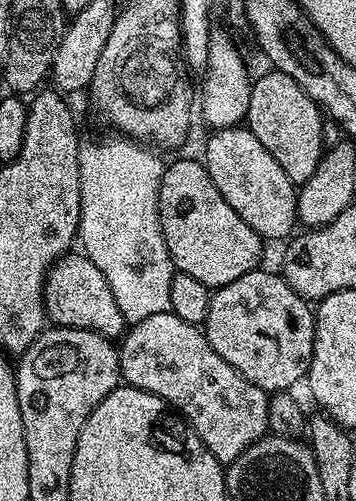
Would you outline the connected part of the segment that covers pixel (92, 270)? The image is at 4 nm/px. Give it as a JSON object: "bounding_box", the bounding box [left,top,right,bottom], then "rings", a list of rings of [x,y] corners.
{"bounding_box":[45,250,127,338],"rings":[[[77,250],[59,257],[45,275],[45,315],[58,328],[91,330],[110,338],[120,337],[127,328],[103,270]]]}

